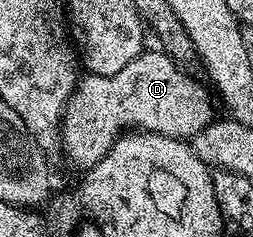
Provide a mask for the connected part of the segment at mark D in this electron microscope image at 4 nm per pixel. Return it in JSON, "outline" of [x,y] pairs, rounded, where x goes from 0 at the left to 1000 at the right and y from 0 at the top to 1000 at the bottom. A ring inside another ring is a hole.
{"outline":[[[569,211],[534,253],[510,257],[486,291],[447,308],[443,321],[383,321],[344,308],[300,346],[296,376],[265,414],[265,447],[253,451],[241,489],[249,637],[289,700],[356,713],[368,696],[383,696],[383,679],[399,679],[399,662],[415,662],[415,646],[431,646],[439,616],[490,561],[538,553],[739,595],[759,570],[775,570],[794,544],[826,532],[854,498],[858,473],[834,456],[838,388],[814,363],[802,371],[763,321],[735,316],[723,304],[735,295],[692,253],[644,228],[640,211],[609,211]]]}

